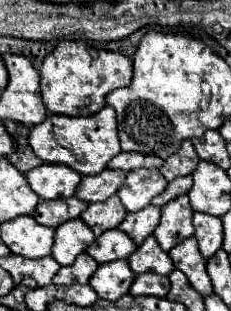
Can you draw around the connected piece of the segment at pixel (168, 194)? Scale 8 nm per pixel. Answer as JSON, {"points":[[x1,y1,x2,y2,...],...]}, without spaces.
{"points":[[186,175,186,177,178,177,178,179,170,181,168,187,166,187,160,195,156,195,156,197,152,199,152,205,162,207,162,205,166,205,168,201,172,201,172,199,176,199,176,197,188,193,190,187,192,187,192,177,190,177,190,175]]}

